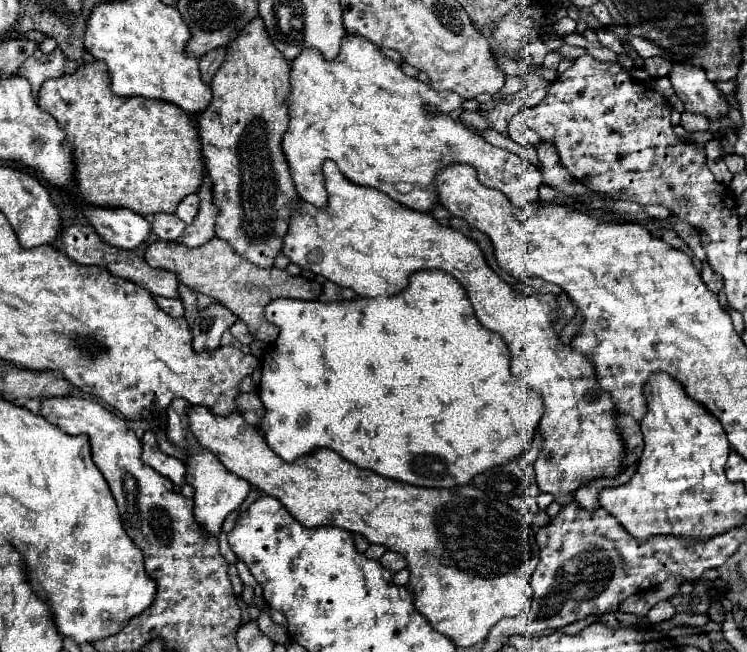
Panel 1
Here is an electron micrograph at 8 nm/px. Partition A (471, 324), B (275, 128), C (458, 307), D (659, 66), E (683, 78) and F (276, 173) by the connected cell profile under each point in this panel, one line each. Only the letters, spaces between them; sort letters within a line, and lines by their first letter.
A C
B F
D
E

